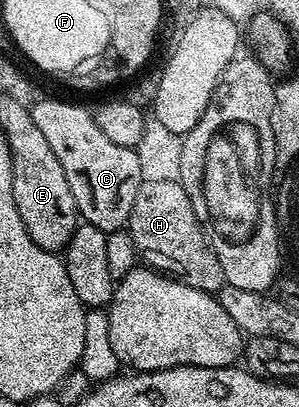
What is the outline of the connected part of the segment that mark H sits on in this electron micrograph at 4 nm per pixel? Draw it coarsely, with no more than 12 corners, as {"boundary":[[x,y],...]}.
{"boundary":[[143,182],[128,229],[147,267],[205,294],[226,277],[181,182]]}

